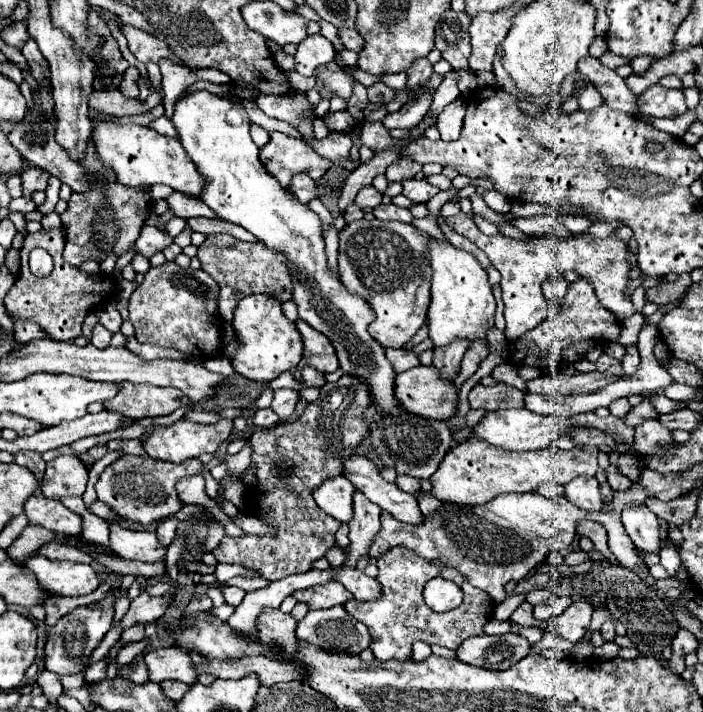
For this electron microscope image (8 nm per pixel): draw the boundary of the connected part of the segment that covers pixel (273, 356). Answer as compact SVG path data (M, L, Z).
M248 295L242 299L234 311L232 327L236 329L242 347L232 359L232 367L250 381L270 383L280 373L290 371L298 365L302 357L302 339L296 323L286 319L282 313L282 305L278 299L268 295Z

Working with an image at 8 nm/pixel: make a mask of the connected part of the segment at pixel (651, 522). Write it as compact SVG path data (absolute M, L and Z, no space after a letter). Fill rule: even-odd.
M636 507L632 511L624 511L622 525L638 549L650 553L660 551L660 543L662 543L660 523L658 517L648 507Z

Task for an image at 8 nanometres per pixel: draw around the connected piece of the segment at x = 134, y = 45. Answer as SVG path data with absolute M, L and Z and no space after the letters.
M120 25L120 29L122 29L122 33L126 35L128 47L130 47L130 51L134 53L134 57L136 57L138 61L142 61L142 63L148 63L148 61L158 63L160 57L166 57L166 59L170 59L170 61L182 65L176 57L170 55L168 45L166 45L164 41L156 39L154 35L148 35L146 31L136 29L136 27L132 27L132 25Z

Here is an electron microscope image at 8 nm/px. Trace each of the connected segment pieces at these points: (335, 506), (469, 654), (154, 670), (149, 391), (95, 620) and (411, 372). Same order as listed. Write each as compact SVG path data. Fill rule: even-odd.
M338 475L338 477L326 479L318 489L314 489L312 497L324 513L332 515L342 523L348 523L352 519L354 491L356 491L354 485L344 475Z
M506 633L498 637L490 637L490 635L472 637L466 639L456 649L458 661L474 667L498 669L498 671L510 669L528 653L530 653L530 643L516 633Z
M154 649L142 657L148 667L148 681L182 681L186 685L196 683L196 671L188 653L178 649Z
M128 381L120 383L120 389L114 399L104 401L104 407L108 411L116 411L132 419L170 415L178 407L186 405L188 397L182 391L154 385L136 385Z
M108 591L104 599L76 607L74 611L66 613L50 631L48 641L46 641L46 669L58 673L58 675L68 675L68 673L78 673L86 669L88 657L94 651L94 647L100 643L100 639L110 631L112 621L114 621L114 591Z
M418 365L396 375L394 397L398 405L412 415L446 421L456 409L458 391L452 383L444 383L444 379L436 375L436 367Z

